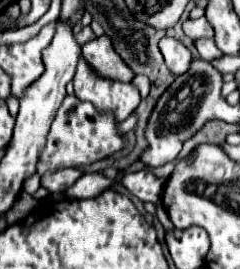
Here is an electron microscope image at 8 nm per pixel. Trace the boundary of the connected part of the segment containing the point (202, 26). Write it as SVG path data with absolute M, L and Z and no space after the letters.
M205 17L187 19L183 23L183 31L193 41L197 41L197 39L213 39L213 27L209 25L209 21Z

